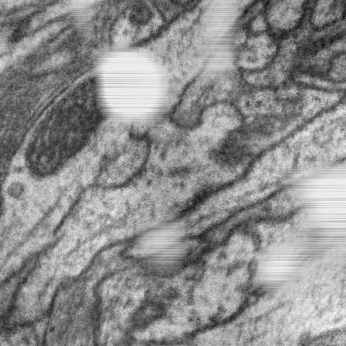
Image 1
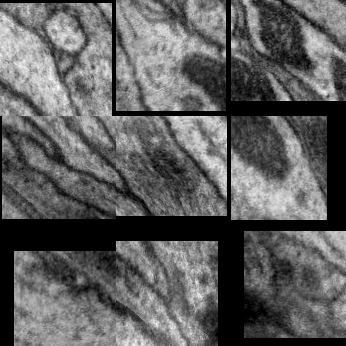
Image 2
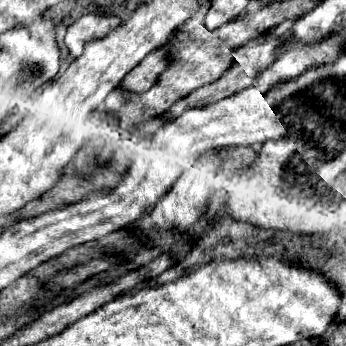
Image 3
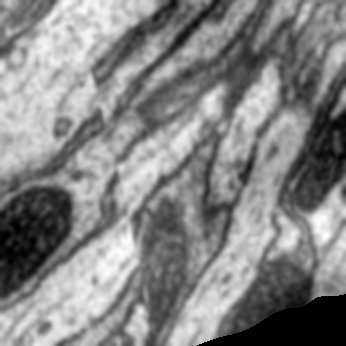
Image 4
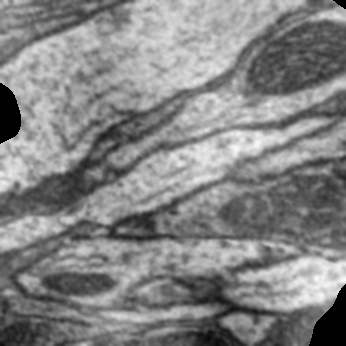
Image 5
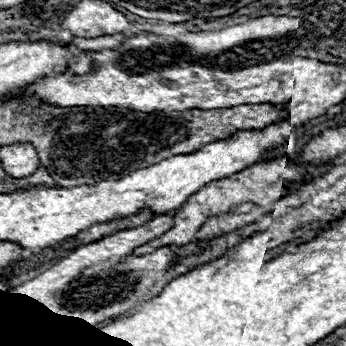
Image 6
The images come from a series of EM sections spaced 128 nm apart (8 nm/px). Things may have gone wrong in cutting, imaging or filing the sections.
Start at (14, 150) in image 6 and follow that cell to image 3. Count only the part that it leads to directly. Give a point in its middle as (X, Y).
(229, 5)

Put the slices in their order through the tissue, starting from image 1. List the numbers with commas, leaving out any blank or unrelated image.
1, 2, 6, 5, 4, 3

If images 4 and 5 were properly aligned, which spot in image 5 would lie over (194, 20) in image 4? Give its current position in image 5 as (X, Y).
(90, 192)

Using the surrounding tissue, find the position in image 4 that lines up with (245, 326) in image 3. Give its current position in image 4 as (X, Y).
(66, 56)

